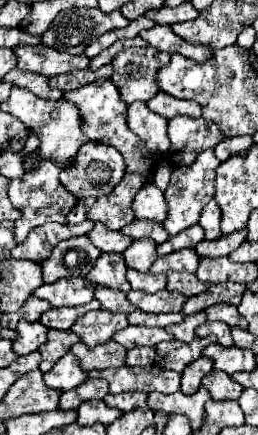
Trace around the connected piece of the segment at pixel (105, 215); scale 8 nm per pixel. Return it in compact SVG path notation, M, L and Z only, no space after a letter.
M126 174L118 188L102 198L90 198L86 202L86 218L104 222L110 230L120 230L134 220L132 200L146 184L142 174Z

